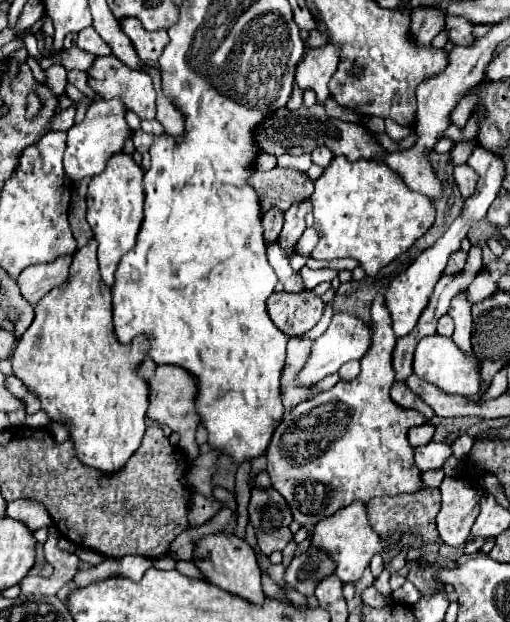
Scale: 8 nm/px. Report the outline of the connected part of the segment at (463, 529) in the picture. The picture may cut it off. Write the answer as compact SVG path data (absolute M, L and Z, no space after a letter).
M444 478L440 492L442 508L436 516L440 538L448 546L462 546L468 540L470 528L480 514L480 498L484 496L484 490L478 482Z

